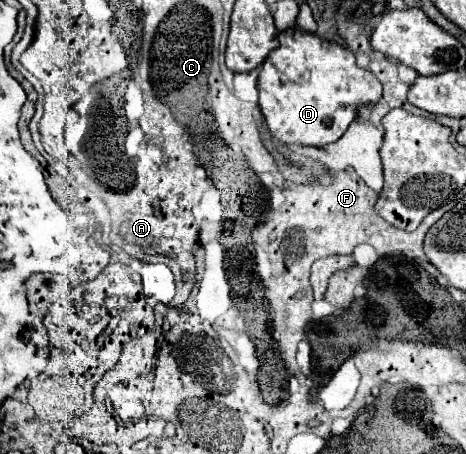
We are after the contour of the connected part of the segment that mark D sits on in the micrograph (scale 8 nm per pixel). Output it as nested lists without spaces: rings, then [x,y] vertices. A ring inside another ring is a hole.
[[[300,28],[284,30],[284,32],[280,32],[278,38],[280,38],[280,46],[268,54],[268,58],[260,66],[260,74],[258,74],[258,90],[260,90],[258,104],[260,104],[262,116],[264,116],[270,132],[288,144],[328,146],[328,144],[336,142],[348,130],[348,126],[356,120],[358,106],[374,104],[380,98],[380,92],[382,92],[380,82],[376,80],[376,76],[372,72],[358,68],[354,54],[336,42],[328,42],[328,40],[318,38],[316,34],[308,34]]]

